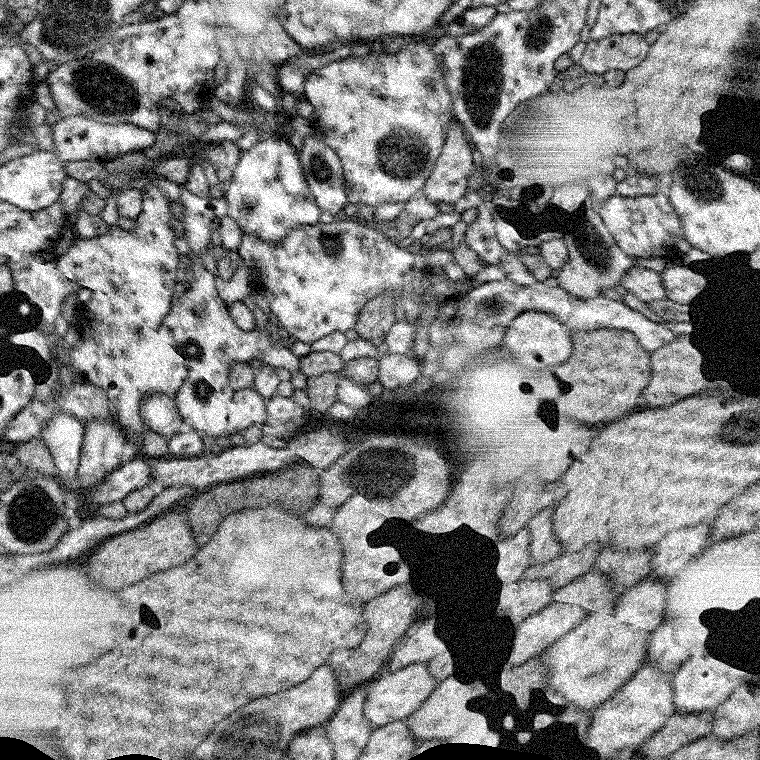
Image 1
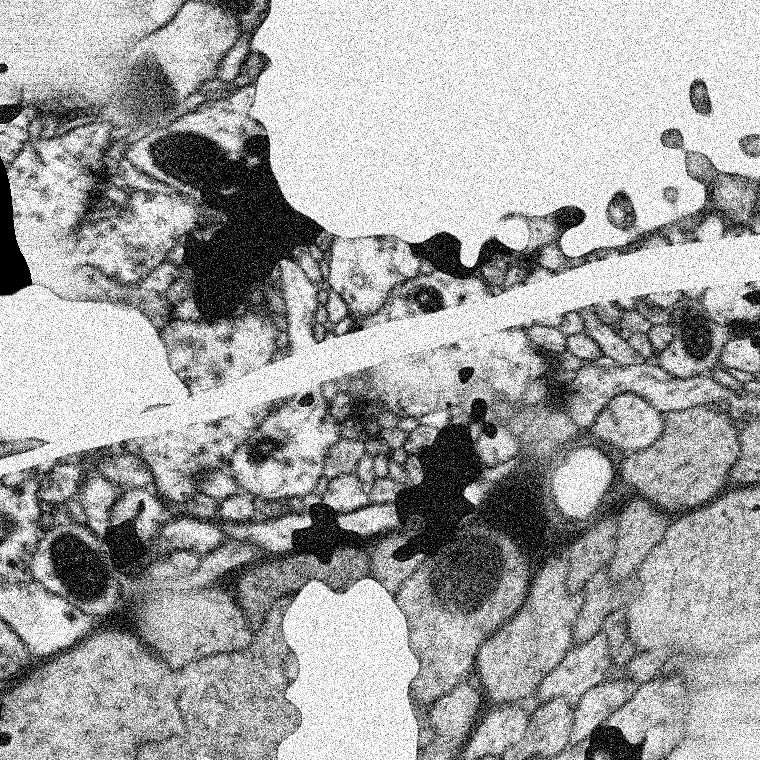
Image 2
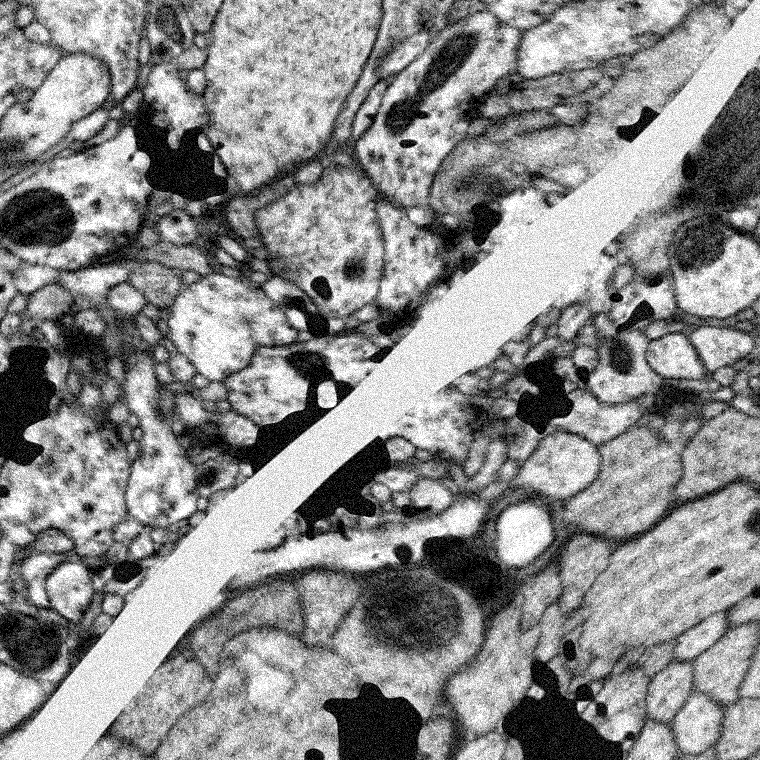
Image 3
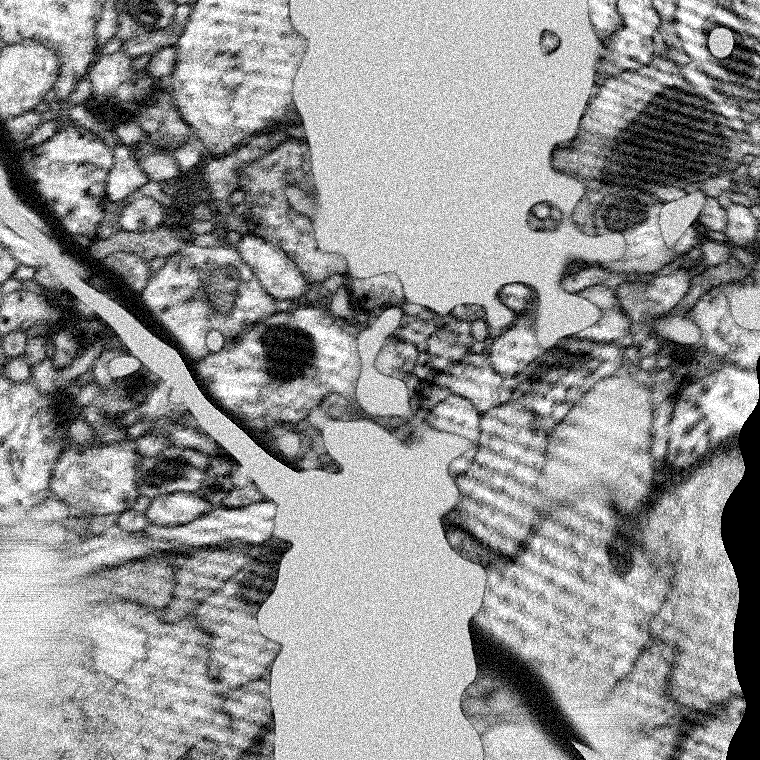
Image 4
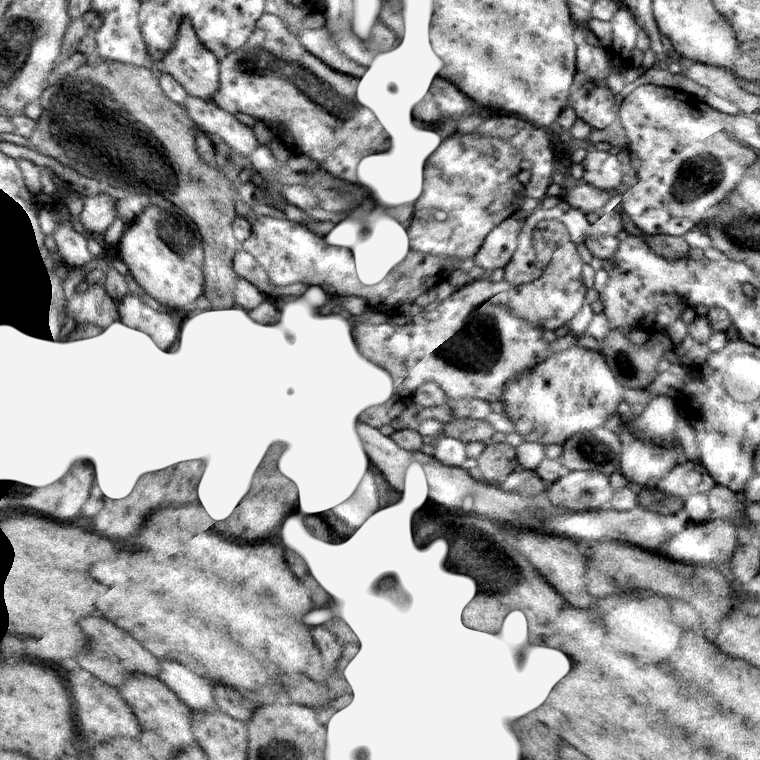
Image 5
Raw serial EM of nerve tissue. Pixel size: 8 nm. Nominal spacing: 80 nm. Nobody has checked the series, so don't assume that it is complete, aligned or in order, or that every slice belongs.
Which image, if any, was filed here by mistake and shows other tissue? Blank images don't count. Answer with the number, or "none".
none

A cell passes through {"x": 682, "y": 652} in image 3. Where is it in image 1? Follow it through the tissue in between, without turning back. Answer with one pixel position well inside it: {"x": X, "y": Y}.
{"x": 669, "y": 558}

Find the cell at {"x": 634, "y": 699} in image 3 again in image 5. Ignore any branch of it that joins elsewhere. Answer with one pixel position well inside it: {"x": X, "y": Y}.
{"x": 287, "y": 748}

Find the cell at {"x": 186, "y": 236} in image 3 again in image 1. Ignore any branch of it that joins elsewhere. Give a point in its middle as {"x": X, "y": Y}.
{"x": 232, "y": 93}

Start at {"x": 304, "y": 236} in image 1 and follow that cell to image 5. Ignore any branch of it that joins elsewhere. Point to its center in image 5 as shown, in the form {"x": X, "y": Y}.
{"x": 473, "y": 351}

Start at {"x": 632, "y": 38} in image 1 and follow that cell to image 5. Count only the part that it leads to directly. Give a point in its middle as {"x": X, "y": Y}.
{"x": 208, "y": 118}

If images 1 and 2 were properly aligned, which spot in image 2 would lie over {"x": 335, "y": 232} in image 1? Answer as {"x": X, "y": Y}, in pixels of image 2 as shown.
{"x": 430, "y": 280}

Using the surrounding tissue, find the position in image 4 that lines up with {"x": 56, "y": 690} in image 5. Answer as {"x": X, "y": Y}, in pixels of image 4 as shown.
{"x": 679, "y": 754}

